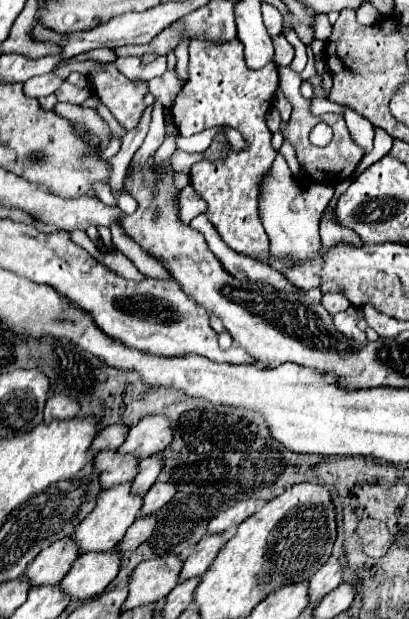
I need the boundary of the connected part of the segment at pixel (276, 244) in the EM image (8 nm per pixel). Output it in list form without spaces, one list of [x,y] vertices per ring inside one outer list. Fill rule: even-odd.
[[[281,154],[275,158],[269,178],[263,184],[263,204],[259,204],[263,228],[271,240],[271,252],[275,258],[305,262],[321,256],[319,216],[333,198],[333,194],[335,194],[333,186],[311,186],[309,192],[301,192],[293,182],[287,160]]]

